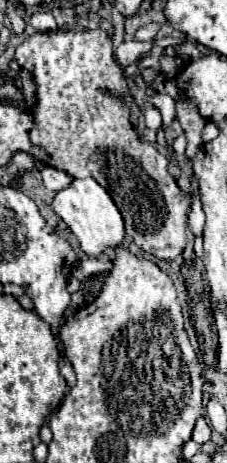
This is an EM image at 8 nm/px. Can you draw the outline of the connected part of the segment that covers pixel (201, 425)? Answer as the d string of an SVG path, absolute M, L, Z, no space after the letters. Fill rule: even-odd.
M201 417L201 419L197 421L195 429L193 429L193 441L199 443L199 445L203 445L203 443L207 443L209 439L211 439L211 429L209 429L207 421Z

